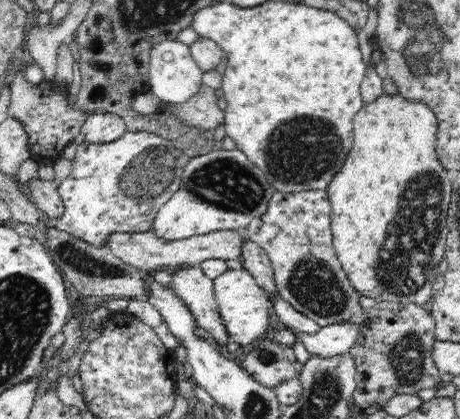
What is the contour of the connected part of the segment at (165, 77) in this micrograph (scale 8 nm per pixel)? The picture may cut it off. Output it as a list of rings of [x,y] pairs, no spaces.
[[[164,40],[150,50],[148,89],[163,102],[182,105],[202,86],[203,70],[192,58],[190,47],[177,40]]]

